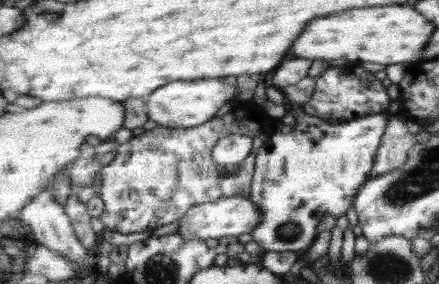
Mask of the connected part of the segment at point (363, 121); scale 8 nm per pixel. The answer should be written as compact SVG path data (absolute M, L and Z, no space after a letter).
M289 105L287 112L296 118L293 130L284 134L274 132L266 143L256 153L255 177L252 180L252 192L248 198L262 209L262 222L252 230L252 240L266 251L308 252L320 232L316 231L324 214L335 218L346 214L354 204L356 195L362 189L362 184L369 180L375 165L375 156L379 152L380 138L390 120L390 113L382 111L375 115L364 116L357 120L341 121L340 124L330 124L328 121L310 116L301 110L300 106Z

